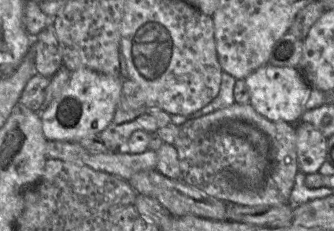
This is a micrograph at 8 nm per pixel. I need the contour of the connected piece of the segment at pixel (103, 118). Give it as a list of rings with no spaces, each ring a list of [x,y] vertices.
[[[88,68],[71,71],[68,83],[42,111],[42,132],[47,141],[80,141],[98,135],[112,121],[122,92],[121,77],[105,75]]]

